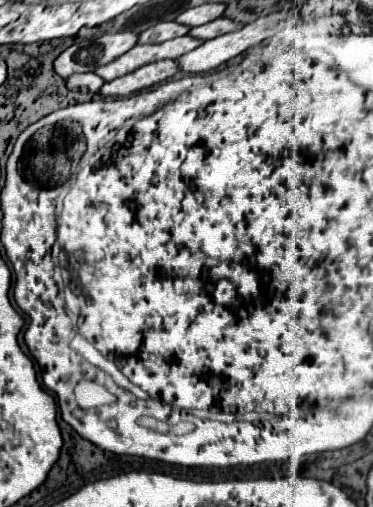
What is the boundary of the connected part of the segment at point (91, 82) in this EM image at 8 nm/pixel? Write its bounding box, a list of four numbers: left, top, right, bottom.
[65,72,103,92]

